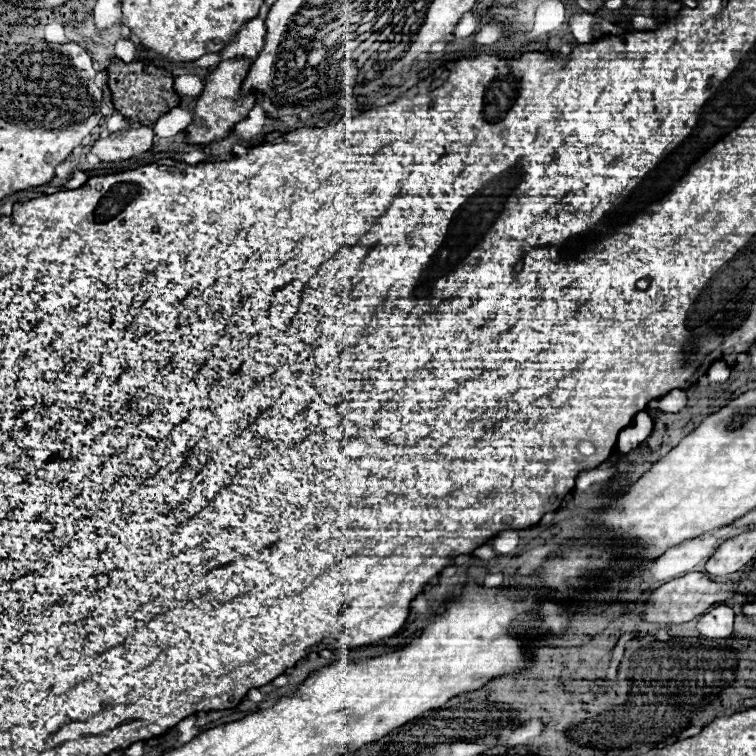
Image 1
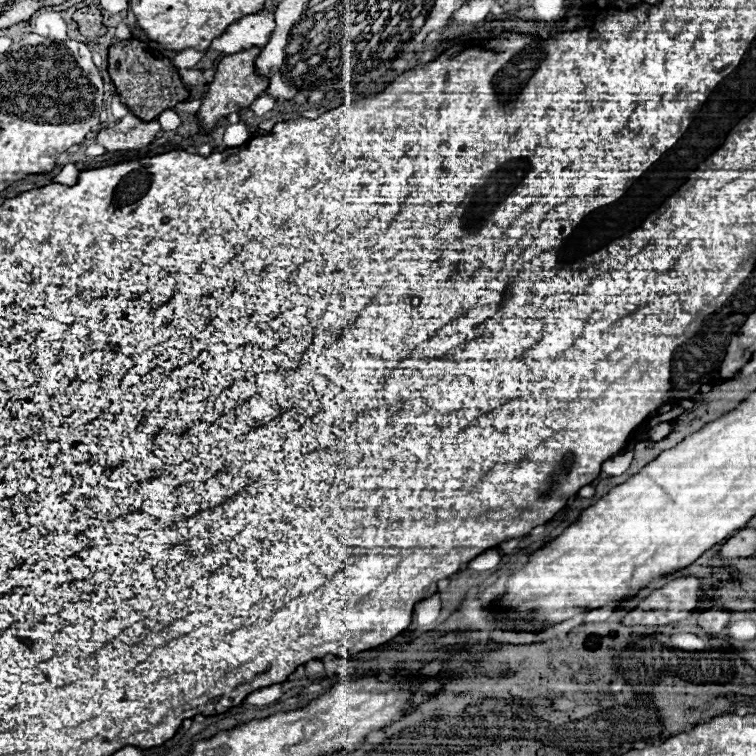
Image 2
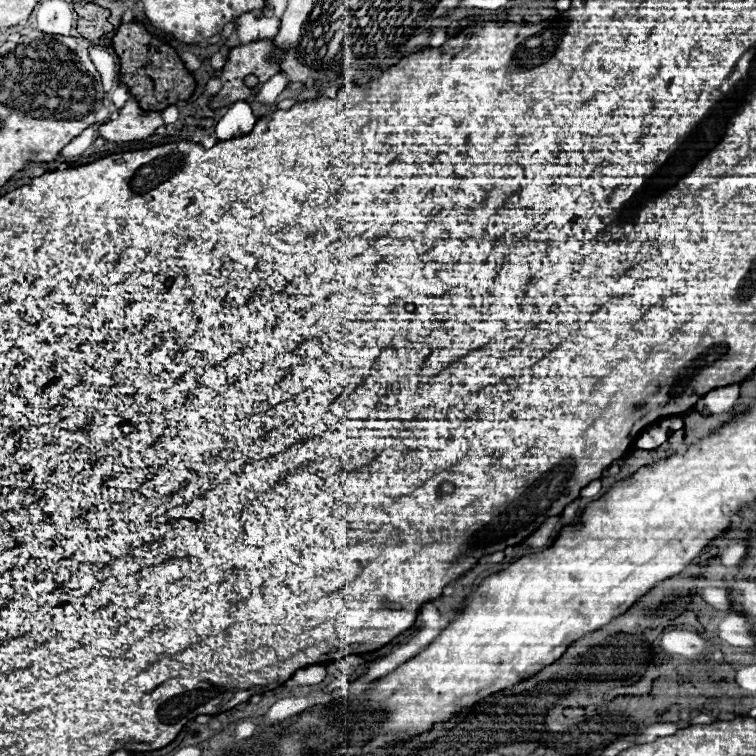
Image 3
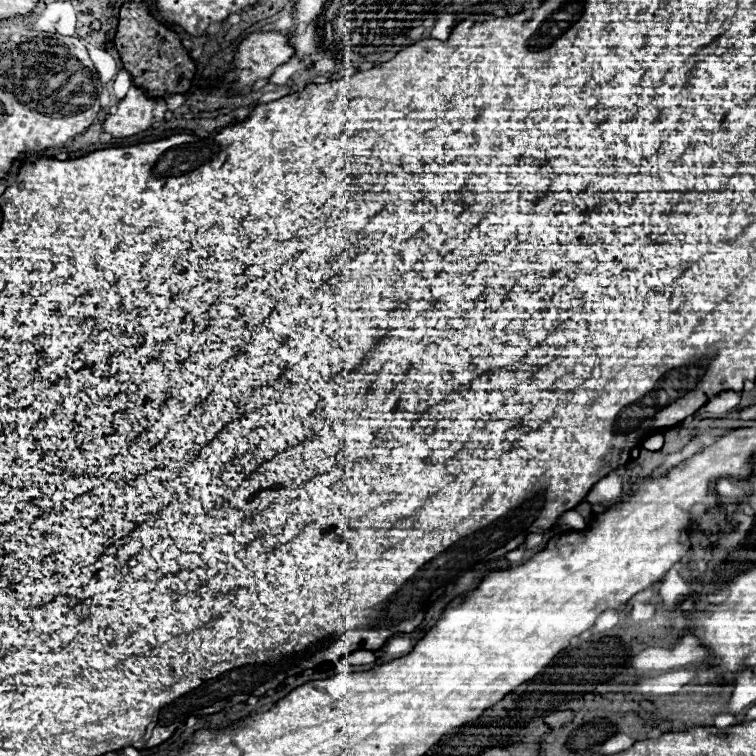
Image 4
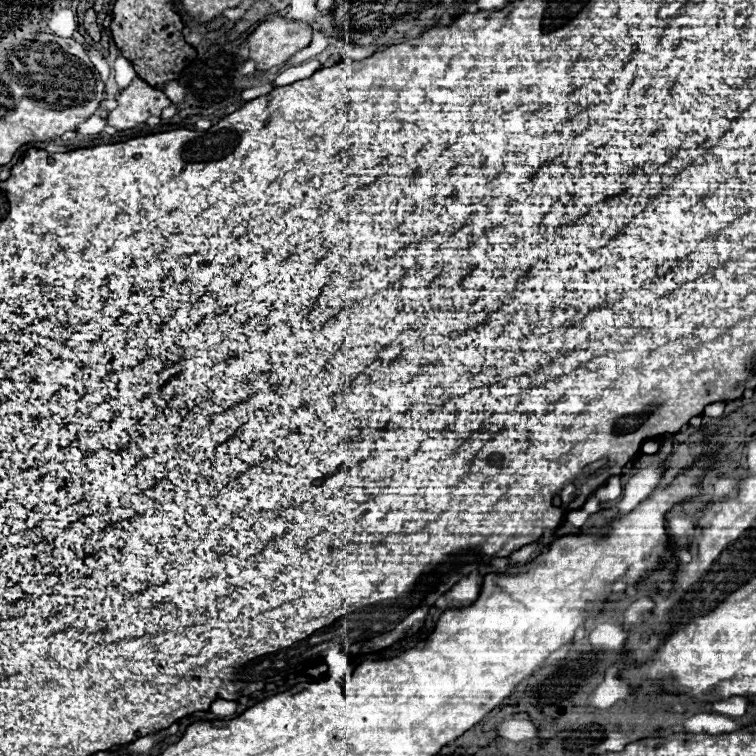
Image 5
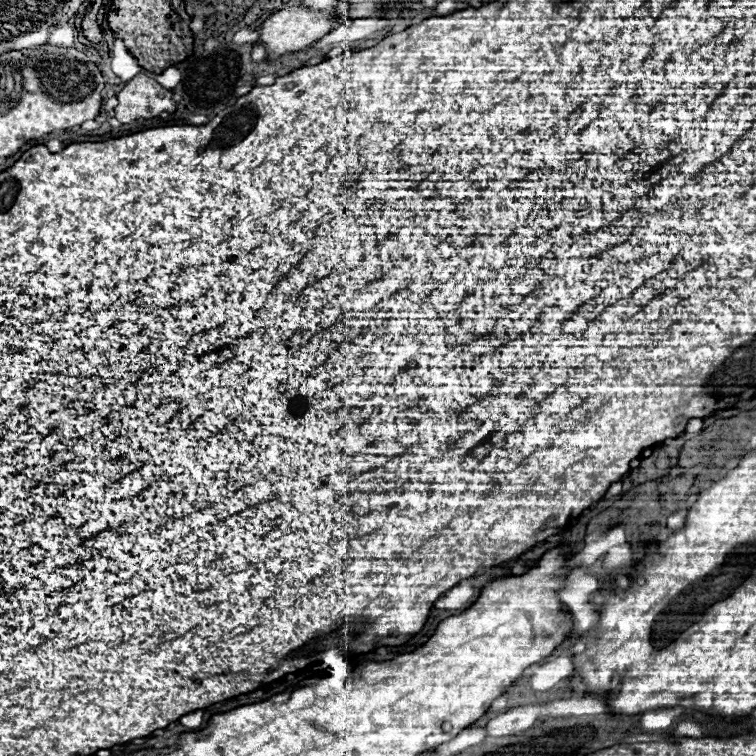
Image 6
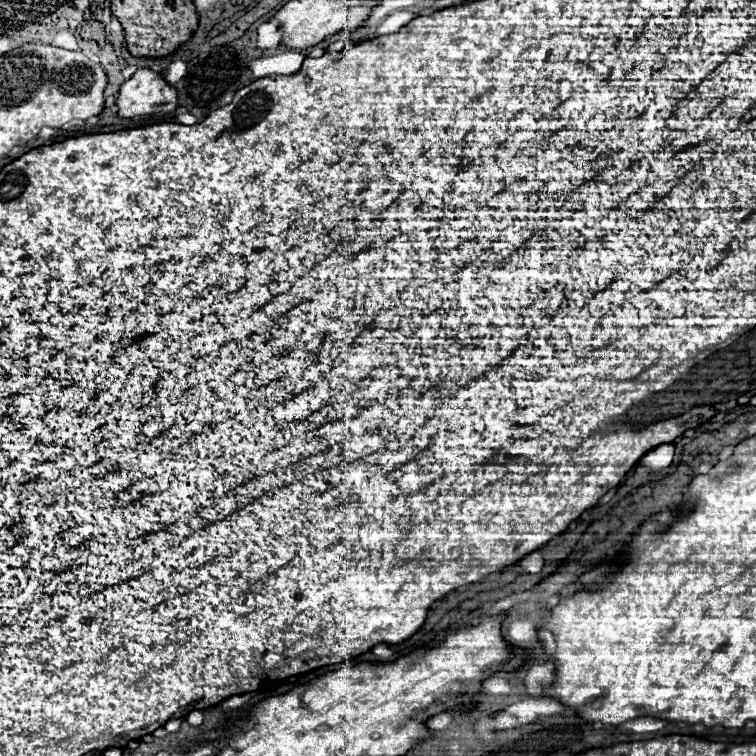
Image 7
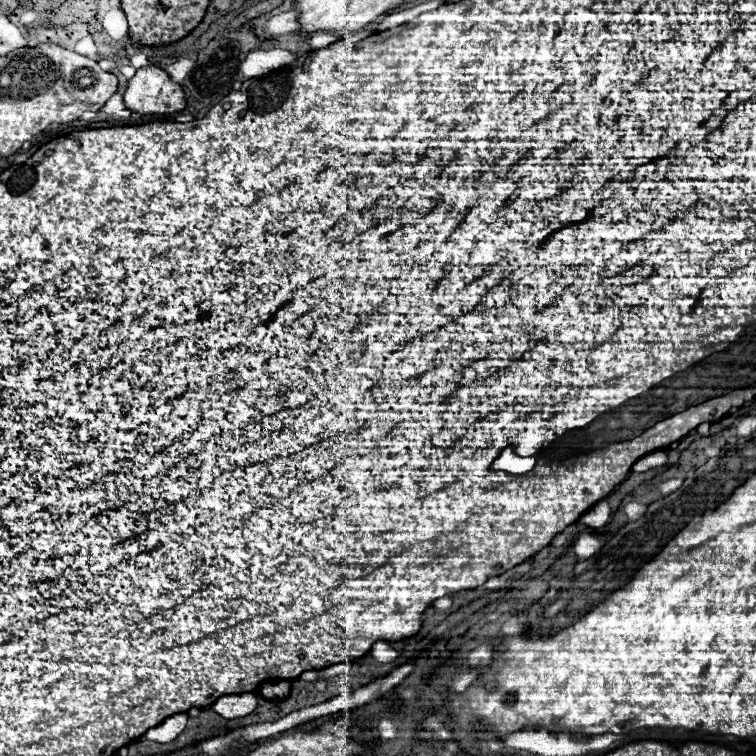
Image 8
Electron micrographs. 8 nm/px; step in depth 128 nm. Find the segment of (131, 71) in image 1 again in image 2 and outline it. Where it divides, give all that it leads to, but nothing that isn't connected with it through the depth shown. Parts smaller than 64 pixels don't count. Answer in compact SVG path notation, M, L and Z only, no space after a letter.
M132 38L128 46L116 42L110 46L108 52L108 72L116 86L116 94L120 96L122 104L130 108L134 116L140 120L154 120L160 112L174 108L178 102L184 102L188 98L188 90L184 88L180 74L172 66L168 58L154 56L144 48L144 42Z

